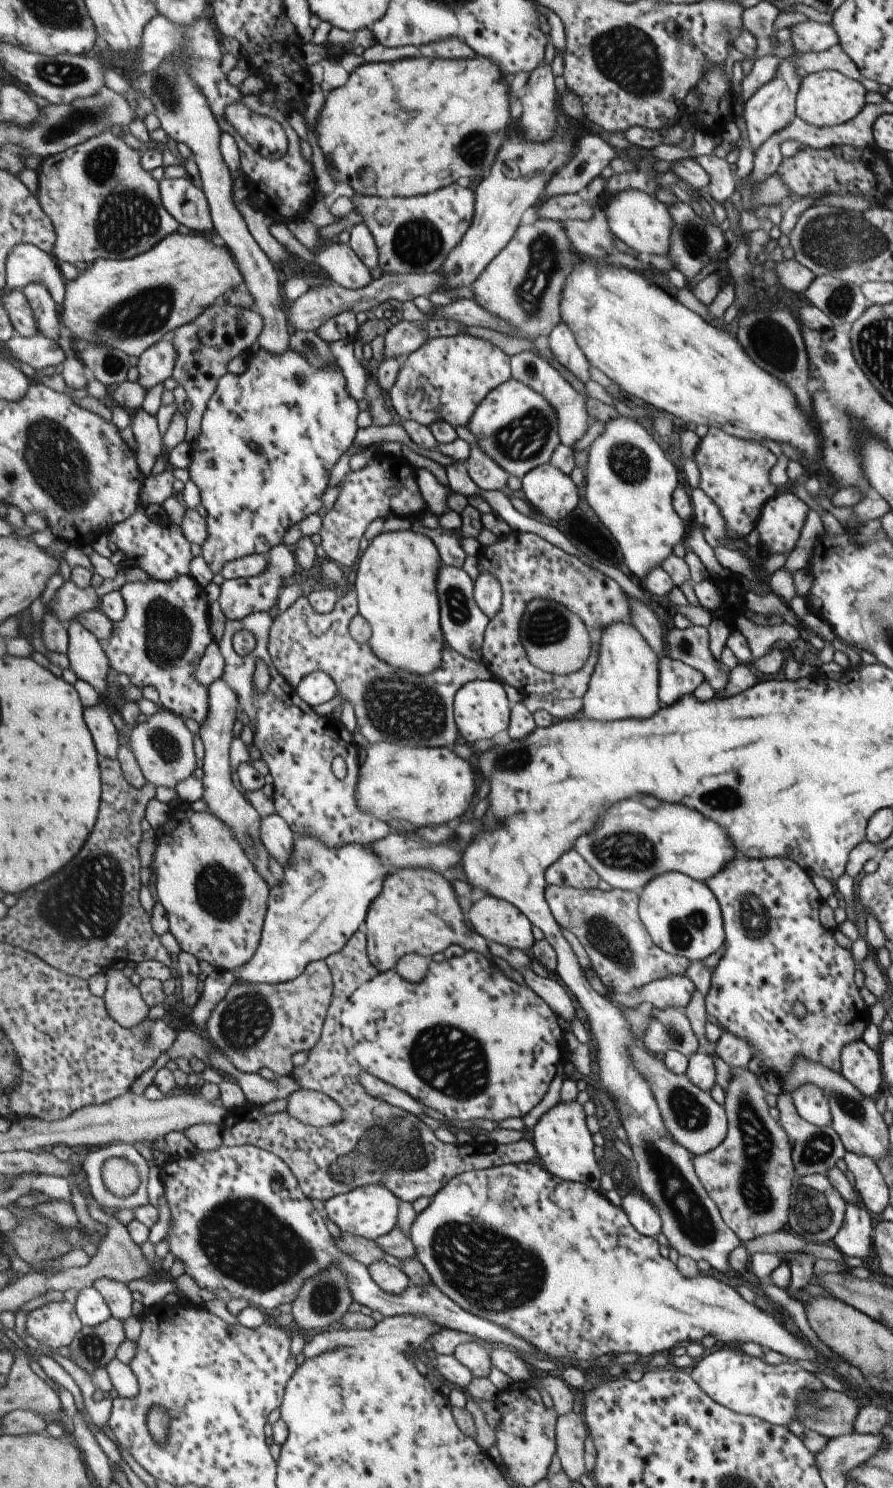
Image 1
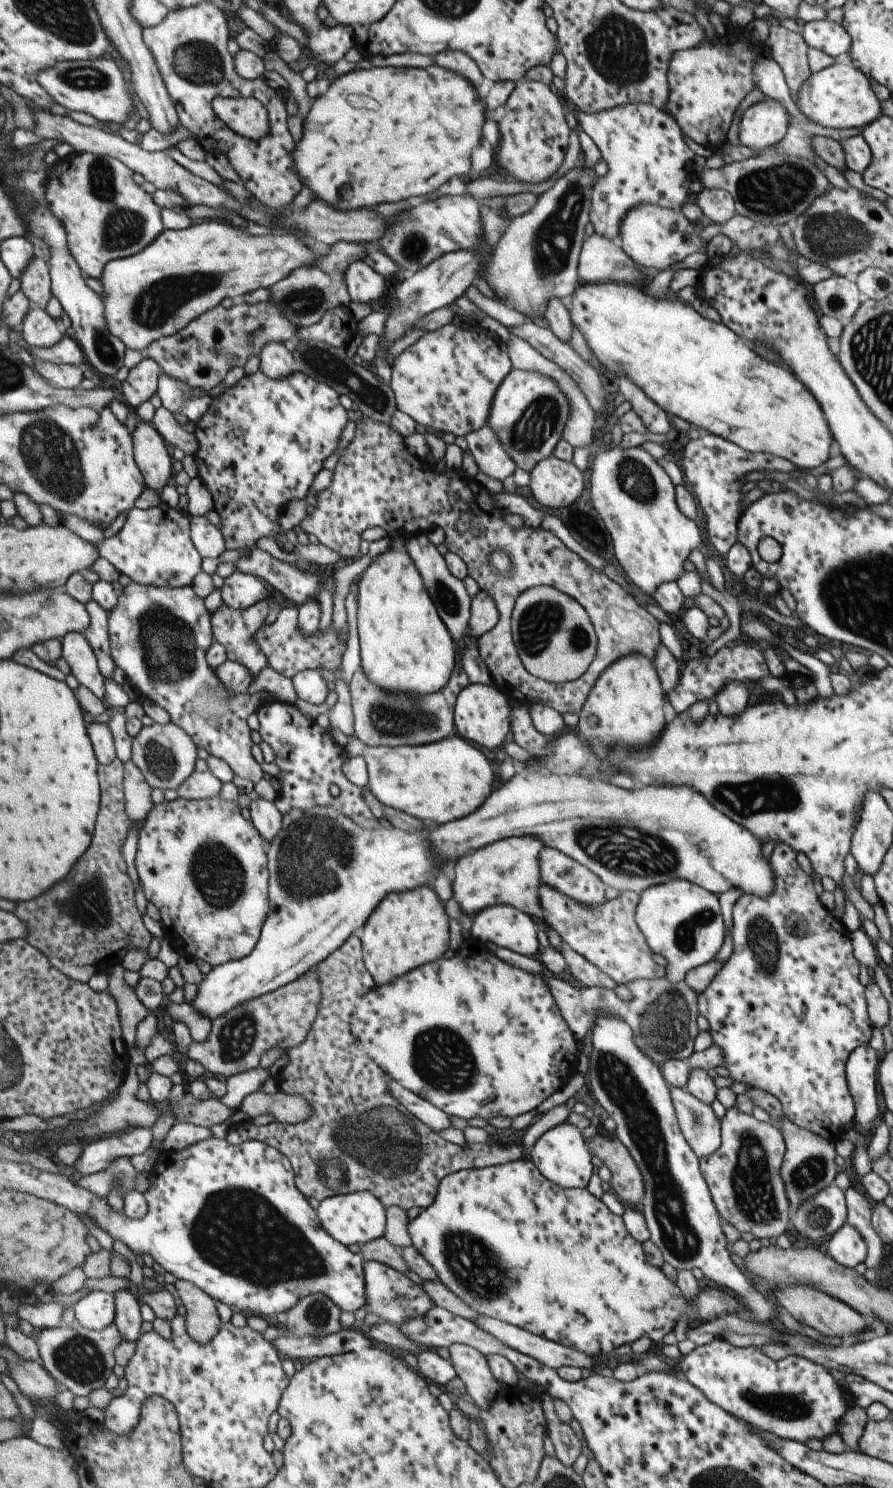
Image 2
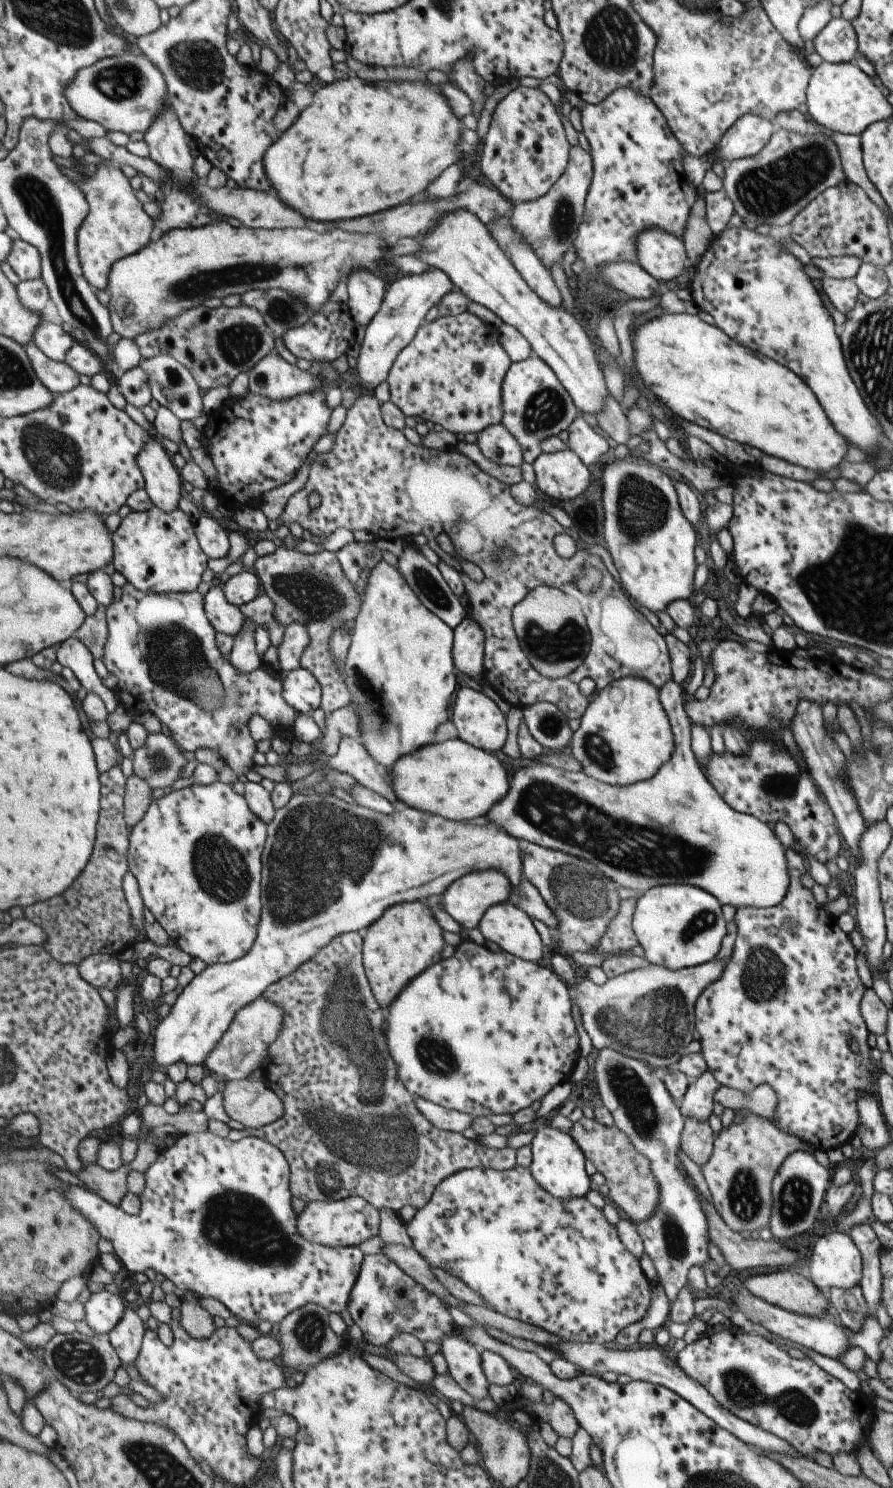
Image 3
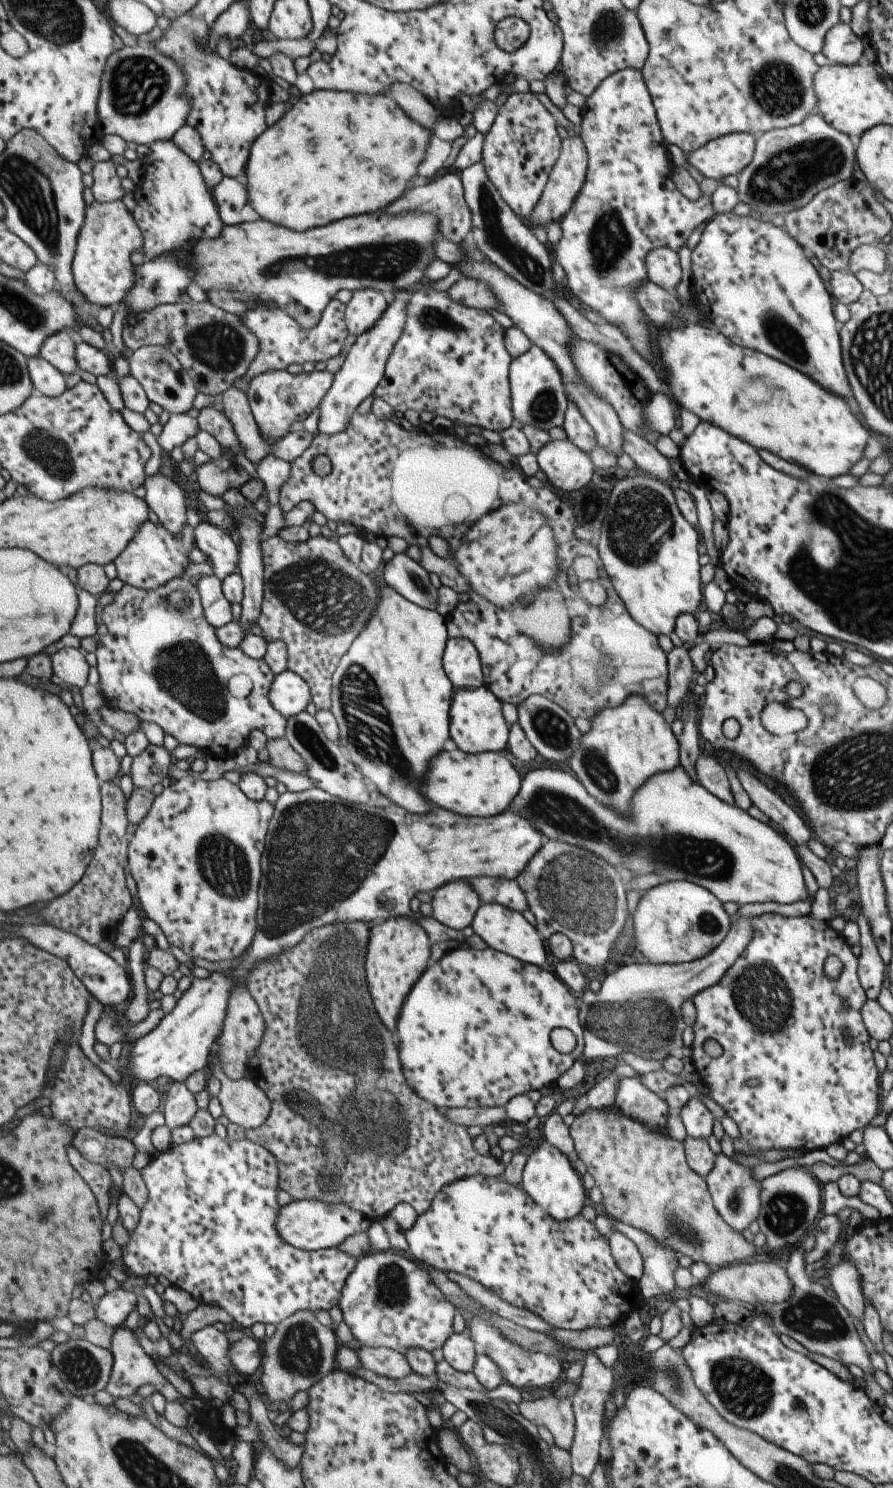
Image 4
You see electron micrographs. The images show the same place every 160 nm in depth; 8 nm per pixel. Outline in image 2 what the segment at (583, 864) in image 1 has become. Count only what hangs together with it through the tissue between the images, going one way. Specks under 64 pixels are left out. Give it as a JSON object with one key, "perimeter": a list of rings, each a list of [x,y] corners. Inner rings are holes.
{"perimeter":[[[549,846],[540,851],[540,878],[547,886],[579,901],[579,904],[592,907],[605,900],[605,886],[595,873]]]}

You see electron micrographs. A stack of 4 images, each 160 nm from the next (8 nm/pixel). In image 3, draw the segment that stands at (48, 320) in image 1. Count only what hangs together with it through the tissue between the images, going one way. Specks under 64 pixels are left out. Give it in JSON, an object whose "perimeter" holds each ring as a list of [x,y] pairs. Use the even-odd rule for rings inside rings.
{"perimeter":[[[16,235],[8,262],[21,281],[42,278],[42,255],[40,250]]]}

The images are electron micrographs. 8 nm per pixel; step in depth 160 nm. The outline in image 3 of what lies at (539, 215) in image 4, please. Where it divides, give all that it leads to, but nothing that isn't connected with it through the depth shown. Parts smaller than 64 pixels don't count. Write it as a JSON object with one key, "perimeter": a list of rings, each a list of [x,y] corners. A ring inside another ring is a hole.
{"perimeter":[[[579,145],[571,146],[567,166],[553,186],[530,204],[517,204],[509,215],[511,226],[533,247],[546,269],[550,269],[553,264],[561,266],[562,257],[573,251],[586,196],[589,195],[589,182],[592,182],[589,154]]]}

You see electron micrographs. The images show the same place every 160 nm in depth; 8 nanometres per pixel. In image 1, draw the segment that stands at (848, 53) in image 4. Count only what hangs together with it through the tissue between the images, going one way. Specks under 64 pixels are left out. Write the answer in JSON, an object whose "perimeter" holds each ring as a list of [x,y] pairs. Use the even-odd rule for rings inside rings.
{"perimeter":[[[808,20],[790,26],[790,39],[788,44],[795,51],[818,53],[826,51],[833,45],[837,45],[838,38],[831,25],[823,25]]]}

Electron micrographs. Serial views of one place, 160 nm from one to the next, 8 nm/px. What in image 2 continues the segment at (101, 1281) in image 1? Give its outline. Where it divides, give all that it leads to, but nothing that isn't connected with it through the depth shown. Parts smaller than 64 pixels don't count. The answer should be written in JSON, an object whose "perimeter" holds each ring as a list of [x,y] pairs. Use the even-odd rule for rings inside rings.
{"perimeter":[[[128,1289],[118,1290],[113,1293],[116,1300],[116,1319],[118,1329],[122,1332],[124,1340],[135,1341],[141,1338],[141,1310],[139,1298],[135,1298]]]}

